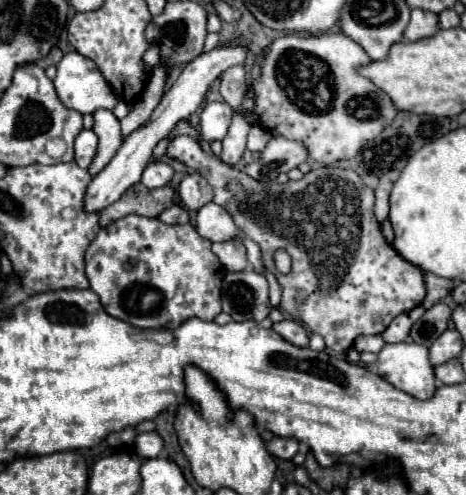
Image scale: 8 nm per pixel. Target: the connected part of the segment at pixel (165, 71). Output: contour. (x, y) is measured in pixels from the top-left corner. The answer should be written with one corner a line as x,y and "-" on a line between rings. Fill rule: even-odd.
159,61
157,67
151,71
151,77
147,81
147,87
145,87
145,93
141,95
141,99
135,103
133,111
129,113
124,120
124,131
122,132
125,139
134,130
138,129
151,117
151,113
155,111
155,107
159,105
161,97
163,97
163,89
165,89
165,81
167,81
167,75
169,75
169,63
167,61

